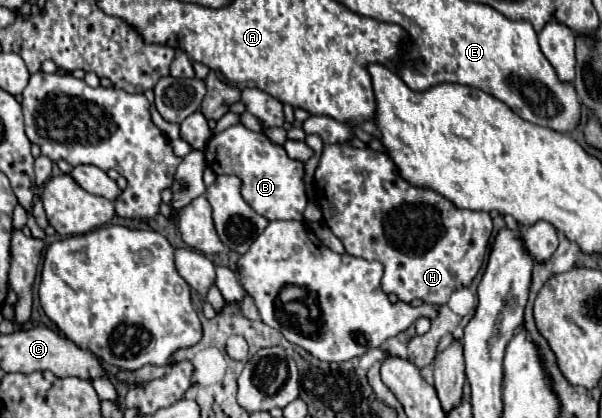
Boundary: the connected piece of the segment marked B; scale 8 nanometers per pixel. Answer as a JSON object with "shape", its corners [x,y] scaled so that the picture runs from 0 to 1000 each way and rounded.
{"shape":[[[389,297],[352,325],[339,368],[342,392],[359,416],[389,416],[402,431],[402,469],[432,517],[445,526],[505,526],[505,498],[513,481],[502,435],[505,392],[482,383],[475,359],[452,344],[439,321]]]}

